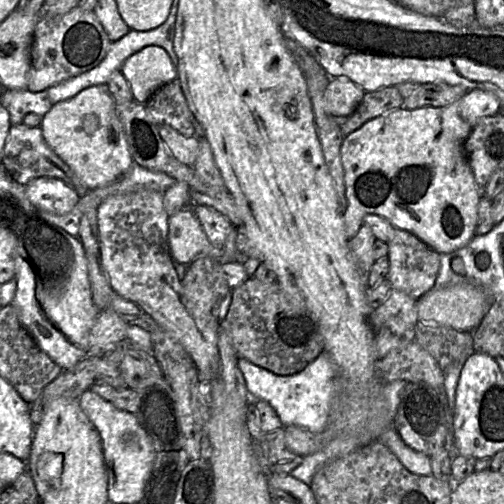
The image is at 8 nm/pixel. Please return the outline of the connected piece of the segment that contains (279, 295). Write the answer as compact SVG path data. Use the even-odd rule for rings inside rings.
M249 277L241 286L233 289L232 301L219 330L227 333L238 359L244 358L276 375L288 376L303 371L324 352L324 340L318 323L306 307L295 307L290 296L284 293L278 282L264 283Z

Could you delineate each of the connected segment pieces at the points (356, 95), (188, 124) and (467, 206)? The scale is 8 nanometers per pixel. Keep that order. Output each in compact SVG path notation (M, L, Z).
M346 77L332 78L324 92L324 107L330 116L349 117L362 101L365 91Z
M177 79L157 90L145 107L157 125L169 125L186 136L200 138L203 135L203 128L190 109Z
M475 89L444 107L393 109L344 136L340 154L347 202L343 217L348 239L357 234L365 215L377 214L394 227L414 234L439 254L466 246L475 236L478 204L483 195L469 165L464 143L480 119L494 116L501 110L500 99L495 94Z

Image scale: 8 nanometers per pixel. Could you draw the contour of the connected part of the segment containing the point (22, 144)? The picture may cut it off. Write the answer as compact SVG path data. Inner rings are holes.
M23 123L10 126L2 151L2 167L14 181L24 186L42 177L56 178L64 181L78 193L80 197L78 203L80 210L83 210L85 205L84 199L94 191L94 189L88 188L71 167L50 148L43 137L40 127L28 127Z

